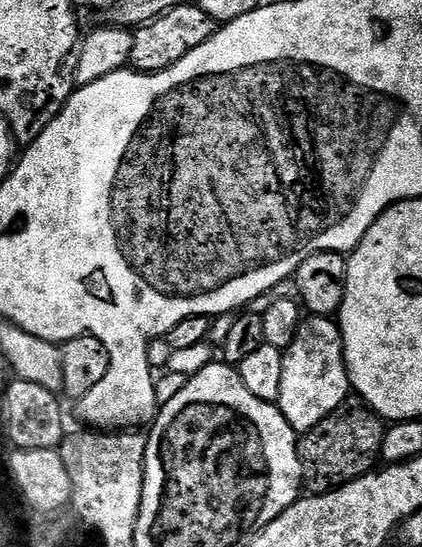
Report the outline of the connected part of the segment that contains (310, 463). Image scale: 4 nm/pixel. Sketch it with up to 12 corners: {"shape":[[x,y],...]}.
{"shape":[[363,399],[299,436],[303,486],[324,495],[369,474],[385,420]]}

